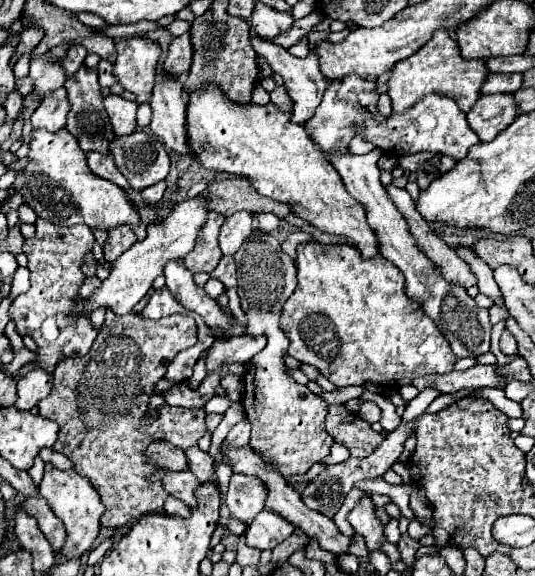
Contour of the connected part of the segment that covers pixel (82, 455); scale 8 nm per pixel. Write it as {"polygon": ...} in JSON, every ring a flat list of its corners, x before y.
{"polygon":[[110,309,106,311,106,321,90,349,84,357,62,357,54,369,54,389,46,399,38,403,40,415,52,419,60,425,58,441,54,449,68,455,74,461,74,471,96,487,106,505,102,515,104,527,120,527,128,521,138,521,146,513,164,513,164,501,168,493,162,489,162,481,150,481,158,471,166,471,152,461,148,461,146,447,154,439,164,439,176,447,187,450,197,444,198,439,208,433,206,429,206,411,204,409,186,409,172,407,166,401,158,409,156,417,150,417,150,399,156,391,156,383,164,379,166,369,176,353,192,347,196,343,196,323,186,315,170,315,166,319,146,319,140,313,116,315]]}

